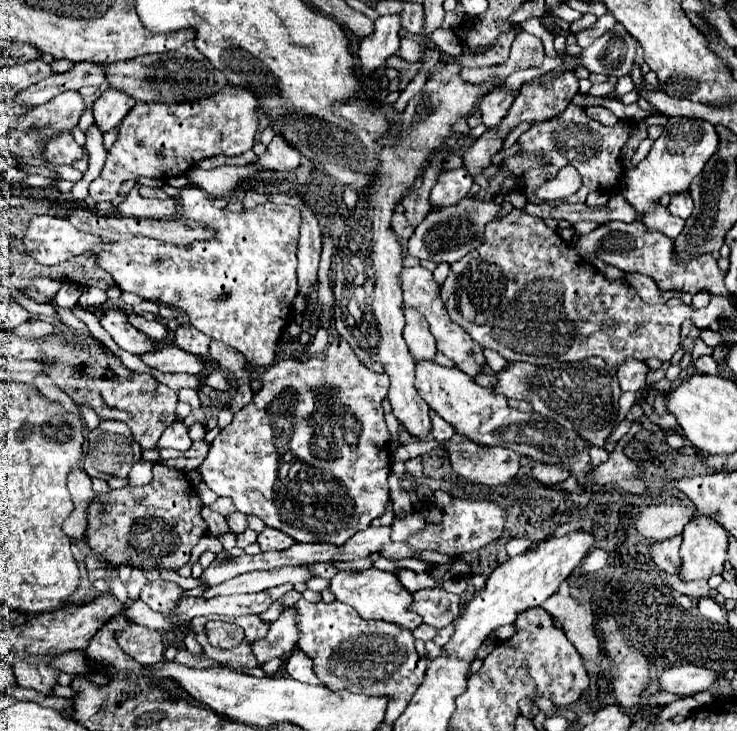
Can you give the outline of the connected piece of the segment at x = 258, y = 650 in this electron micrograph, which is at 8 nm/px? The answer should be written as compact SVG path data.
M285 608L281 616L271 624L265 638L255 642L255 656L259 660L269 662L273 656L285 658L297 648L299 640L299 628L297 628L297 612L295 608Z

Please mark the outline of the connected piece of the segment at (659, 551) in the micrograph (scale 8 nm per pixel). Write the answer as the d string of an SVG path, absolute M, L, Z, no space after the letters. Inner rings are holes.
M679 534L675 538L669 538L669 540L663 540L663 542L657 542L651 546L651 556L653 556L655 564L679 580L681 580L681 576L679 576L679 566L681 566L679 564L679 546L681 543L682 534Z

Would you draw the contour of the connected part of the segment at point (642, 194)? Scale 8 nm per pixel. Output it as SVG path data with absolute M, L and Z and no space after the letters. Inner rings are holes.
M669 118L663 134L659 136L659 140L655 140L649 156L635 170L625 172L621 182L621 194L635 208L635 212L639 214L639 222L647 230L657 230L669 238L681 234L685 220L675 218L667 208L663 208L659 204L659 198L665 194L689 190L689 184L703 170L703 164L715 154L717 144L719 138L713 124L699 118Z

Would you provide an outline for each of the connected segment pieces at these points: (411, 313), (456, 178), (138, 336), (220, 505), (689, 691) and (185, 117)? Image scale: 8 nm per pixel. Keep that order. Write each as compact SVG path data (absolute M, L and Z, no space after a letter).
M405 310L405 342L411 350L411 354L421 360L421 358L435 358L437 354L437 346L435 346L435 338L429 332L429 324L427 320L423 320L423 316L419 316L419 312L415 310Z
M465 168L449 170L439 176L437 184L431 190L431 206L433 208L445 208L445 206L457 206L471 190L473 178Z
M103 310L99 316L99 324L111 334L111 338L127 352L131 354L143 354L157 348L155 342L151 342L143 332L139 332L135 326L131 326L129 316L125 310Z
M219 497L219 500L217 500L217 502L214 502L211 505L211 508L225 517L236 511L236 507L232 503L232 500L227 497Z
M687 664L687 666L677 666L677 668L665 670L657 680L659 680L661 690L665 690L665 692L693 696L697 692L711 690L715 686L715 682L719 680L719 674L709 668Z
M223 88L223 92L219 92L219 96L207 98L207 100L199 100L195 104L137 104L125 118L121 124L121 132L117 142L113 144L113 148L107 154L107 162L103 166L103 172L99 174L99 178L89 186L89 195L95 202L107 200L113 202L119 194L119 188L125 180L131 178L141 178L141 176L149 176L149 178L157 178L157 180L167 180L171 176L179 176L185 174L189 168L193 168L199 160L203 158L211 158L211 156L239 156L247 150L251 150L253 146L253 138L255 138L255 130L257 130L257 100L255 96L251 96L251 92L243 92L241 88Z

